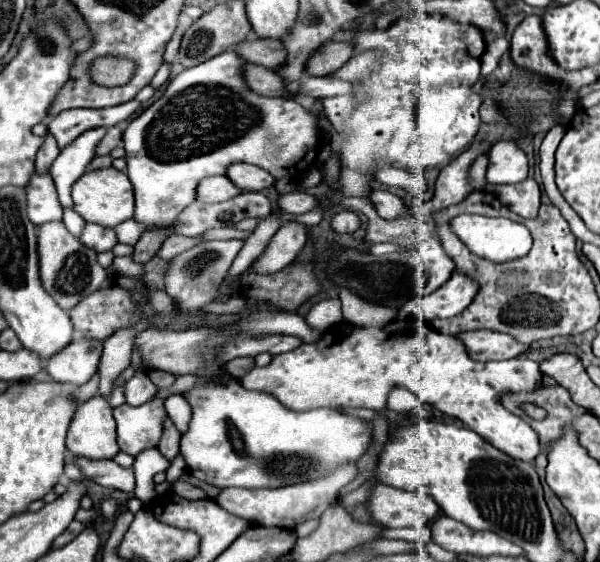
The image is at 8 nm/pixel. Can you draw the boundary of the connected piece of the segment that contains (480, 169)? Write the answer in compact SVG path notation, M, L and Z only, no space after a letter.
M480 156L474 166L470 168L470 180L480 190L486 184L486 168L488 168L488 156Z

